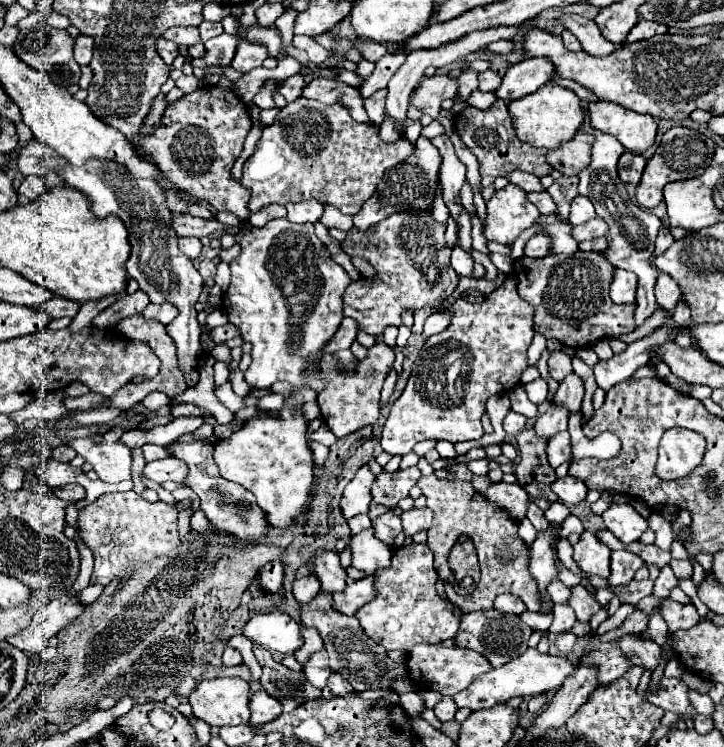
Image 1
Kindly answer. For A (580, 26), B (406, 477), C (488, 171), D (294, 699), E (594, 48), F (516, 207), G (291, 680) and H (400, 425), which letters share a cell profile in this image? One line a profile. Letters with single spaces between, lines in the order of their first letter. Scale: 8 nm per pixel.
A E
B
C
D G
F
H

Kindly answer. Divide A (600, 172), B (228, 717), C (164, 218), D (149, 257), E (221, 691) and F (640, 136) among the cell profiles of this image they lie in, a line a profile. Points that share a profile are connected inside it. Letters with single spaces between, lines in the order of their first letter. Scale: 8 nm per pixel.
A
B E
C D
F

